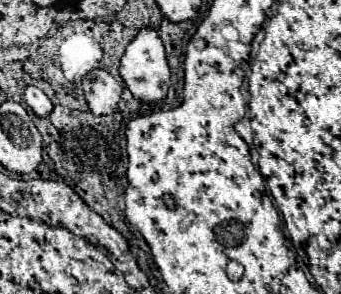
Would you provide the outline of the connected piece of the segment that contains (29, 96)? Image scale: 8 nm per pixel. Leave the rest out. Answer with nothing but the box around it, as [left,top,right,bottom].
[23,85,53,117]

